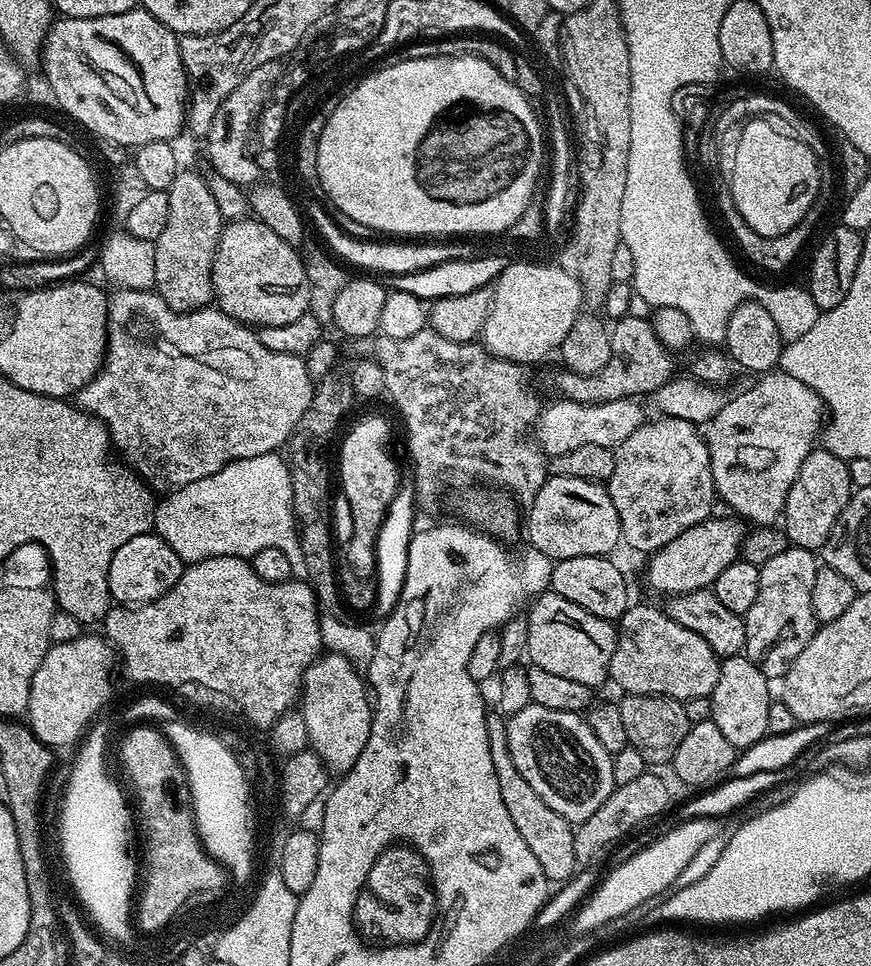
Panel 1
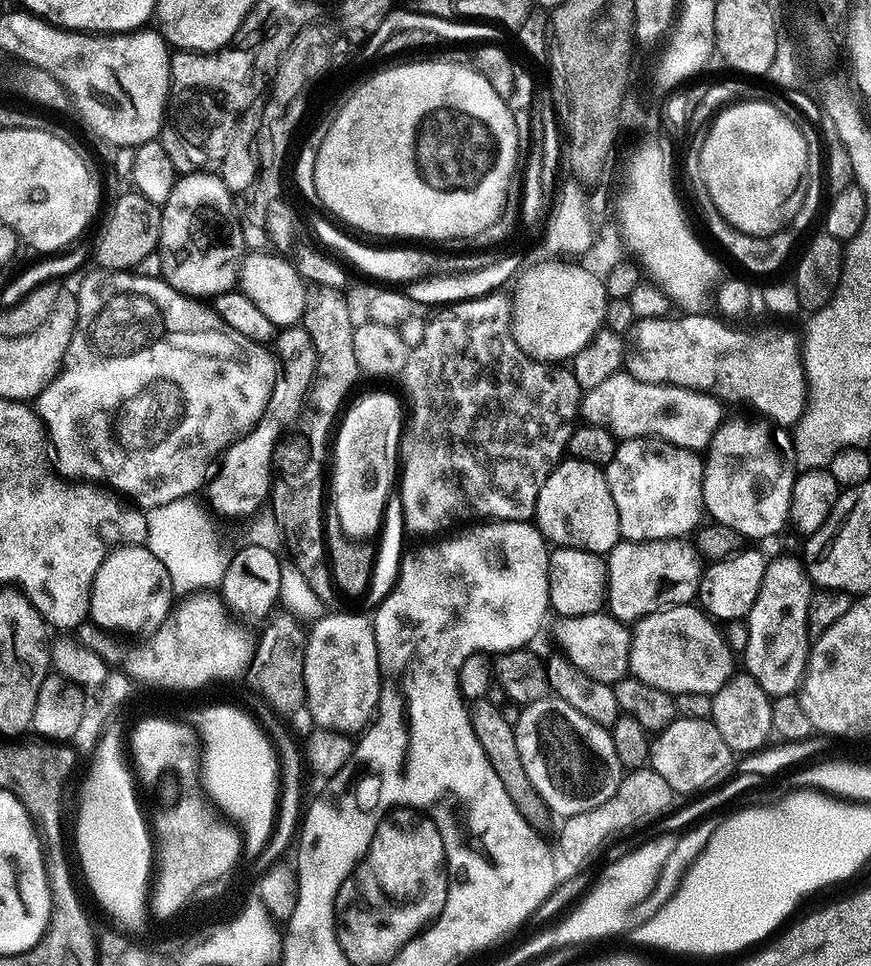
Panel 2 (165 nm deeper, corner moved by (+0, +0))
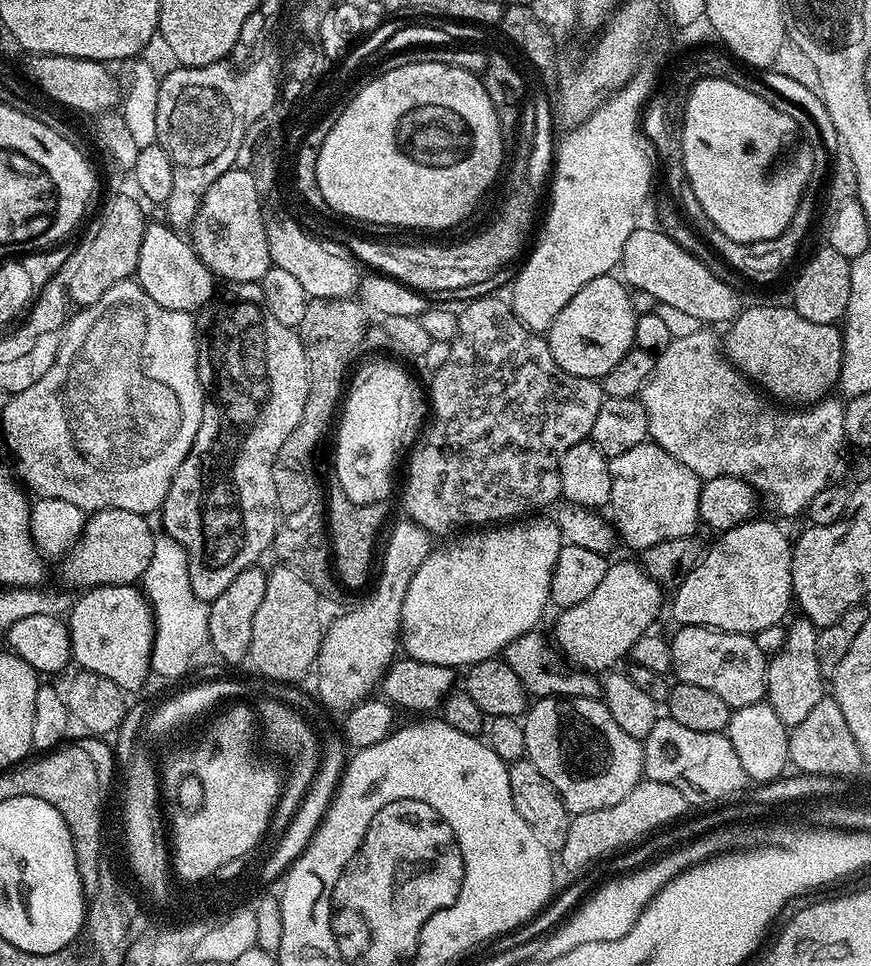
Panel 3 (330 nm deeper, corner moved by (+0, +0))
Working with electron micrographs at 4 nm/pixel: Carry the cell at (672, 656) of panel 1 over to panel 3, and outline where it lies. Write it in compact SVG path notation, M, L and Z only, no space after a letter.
M685 624L675 630L677 632L670 636L672 672L679 683L714 690L714 694L718 694L718 698L733 710L759 704L767 697L769 657L758 648L754 635L723 632L693 624Z

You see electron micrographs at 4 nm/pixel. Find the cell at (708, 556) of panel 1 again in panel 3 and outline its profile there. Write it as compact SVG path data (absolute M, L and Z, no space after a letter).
M628 560L622 561L621 564L609 563L606 578L598 582L598 587L590 593L590 598L585 598L583 602L559 613L560 617L556 620L556 644L564 651L563 659L569 665L583 668L593 674L604 674L615 669L619 665L616 663L623 656L627 657L636 647L636 641L651 629L648 627L655 622L656 615L660 612L660 603L664 600L660 592L663 592L661 585L651 580L639 563L631 564Z

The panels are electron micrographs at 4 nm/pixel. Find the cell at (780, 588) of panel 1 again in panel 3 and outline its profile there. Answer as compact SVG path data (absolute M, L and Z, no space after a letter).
M797 618L792 625L787 625L785 634L785 644L774 653L771 653L768 661L768 695L766 702L774 710L774 714L778 714L778 718L782 718L785 726L794 726L798 722L802 722L802 718L806 718L806 714L810 714L810 710L814 710L814 706L818 706L818 702L826 695L826 676L820 670L818 662L818 654L816 653L816 634L817 627L811 624L809 620Z

